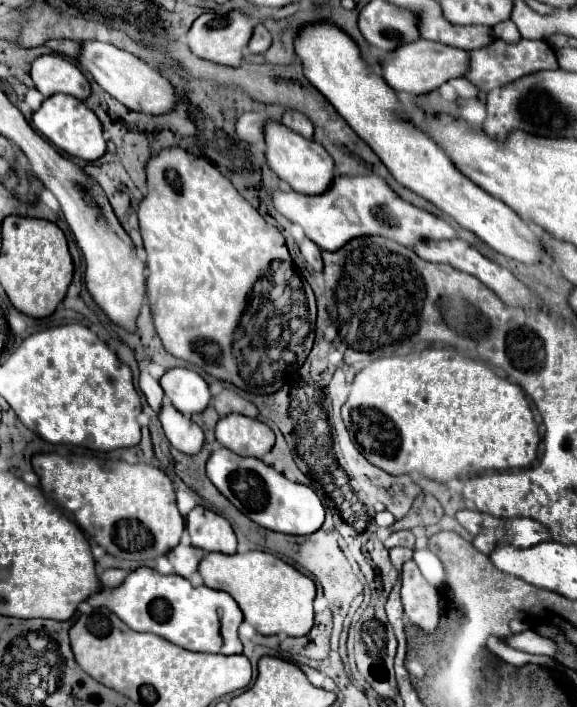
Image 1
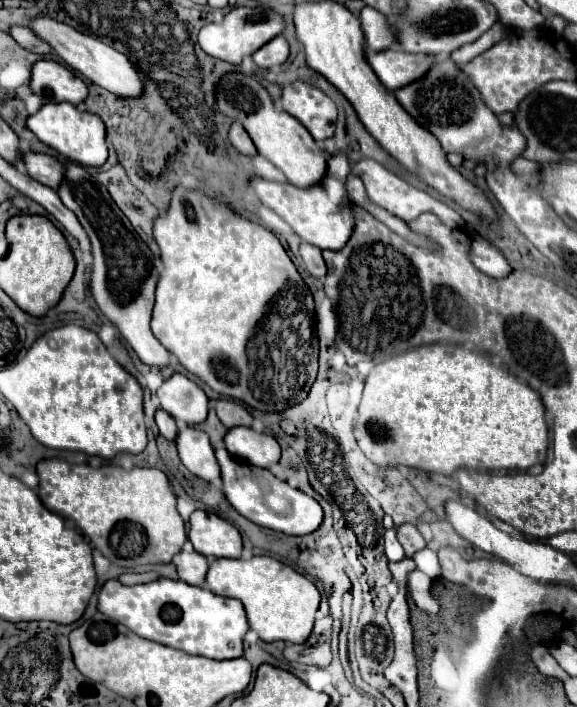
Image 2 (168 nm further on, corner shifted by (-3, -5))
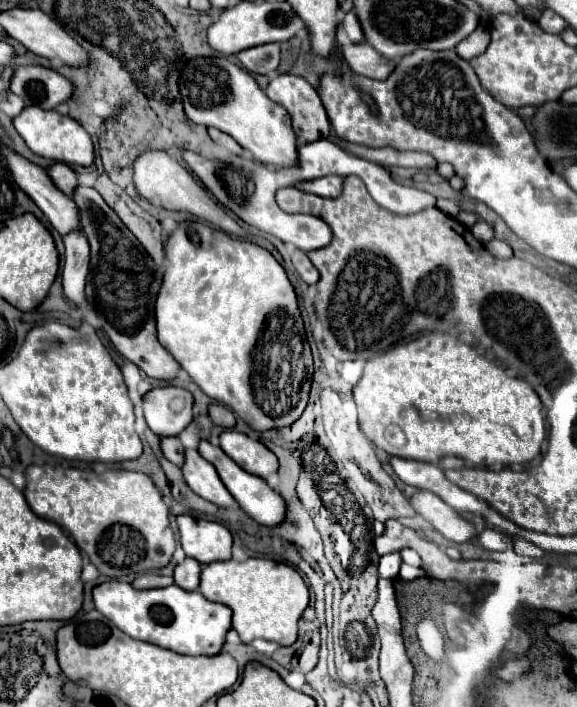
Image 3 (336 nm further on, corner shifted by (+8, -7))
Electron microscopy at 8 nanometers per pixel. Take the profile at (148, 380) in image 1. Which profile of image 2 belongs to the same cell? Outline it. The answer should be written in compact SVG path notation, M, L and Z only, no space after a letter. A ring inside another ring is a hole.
M156 409L156 425L160 429L160 435L164 435L166 439L174 439L176 437L176 421L172 419L172 415L168 415L164 409Z

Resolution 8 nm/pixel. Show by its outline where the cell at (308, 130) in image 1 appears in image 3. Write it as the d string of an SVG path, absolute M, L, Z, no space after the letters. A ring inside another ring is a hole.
M291 73L277 75L267 91L271 101L283 105L291 117L295 135L309 143L329 137L329 119L317 91L303 79Z

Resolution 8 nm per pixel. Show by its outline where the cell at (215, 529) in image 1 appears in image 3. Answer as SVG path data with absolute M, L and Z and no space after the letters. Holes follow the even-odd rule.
M179 515L177 527L181 533L181 547L185 549L187 557L197 559L199 563L231 559L233 537L221 523Z

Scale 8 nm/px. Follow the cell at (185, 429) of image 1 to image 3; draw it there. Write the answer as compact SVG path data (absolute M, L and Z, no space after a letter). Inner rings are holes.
M185 451L185 465L183 465L183 475L187 485L203 499L211 501L217 507L225 507L225 509L235 509L239 507L237 501L233 499L233 495L225 489L225 485L221 483L215 467L205 461L197 451Z

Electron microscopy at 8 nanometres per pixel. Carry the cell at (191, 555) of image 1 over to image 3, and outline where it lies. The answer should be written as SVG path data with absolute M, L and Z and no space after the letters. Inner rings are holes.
M185 559L175 567L175 585L185 591L195 591L201 579L201 563L195 559Z

